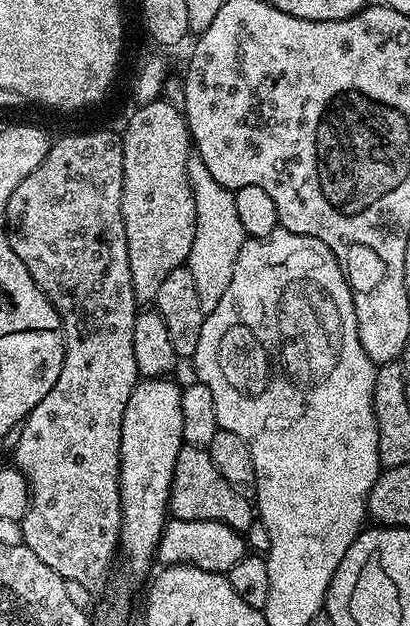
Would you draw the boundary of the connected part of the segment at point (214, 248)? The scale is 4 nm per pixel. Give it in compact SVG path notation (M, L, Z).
M191 153L186 167L196 204L196 236L192 240L185 267L192 272L200 308L202 313L207 315L213 312L216 304L220 304L224 297L224 292L232 280L232 268L236 268L236 256L240 256L240 248L246 243L248 235L240 224L240 216L236 216L234 191L212 180L212 172L204 168L204 160L200 160L198 153Z

